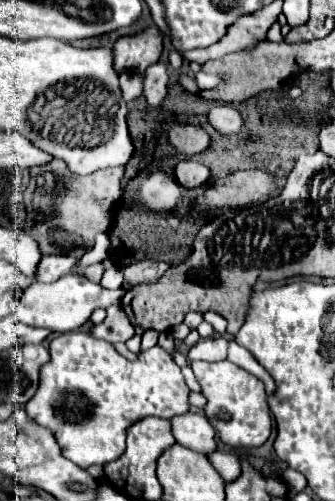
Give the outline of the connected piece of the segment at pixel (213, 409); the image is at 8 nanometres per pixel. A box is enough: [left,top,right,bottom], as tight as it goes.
[190,360,270,448]

